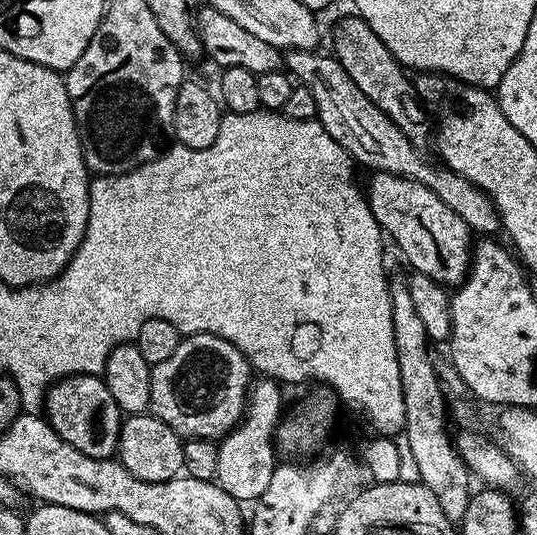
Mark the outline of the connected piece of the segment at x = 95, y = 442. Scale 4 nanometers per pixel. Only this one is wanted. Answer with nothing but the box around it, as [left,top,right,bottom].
[44,375,124,458]

